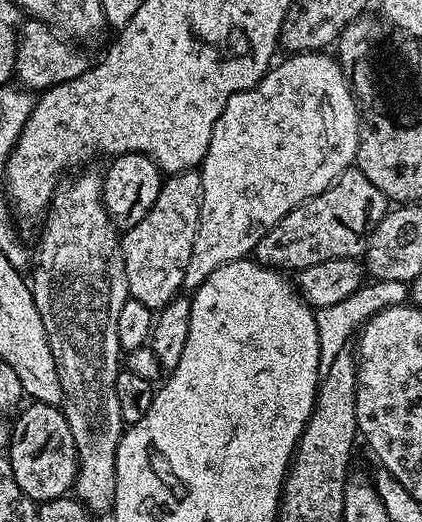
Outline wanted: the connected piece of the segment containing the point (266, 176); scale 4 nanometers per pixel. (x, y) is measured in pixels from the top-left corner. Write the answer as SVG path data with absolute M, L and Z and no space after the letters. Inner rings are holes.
M321 50L287 55L287 60L279 59L256 87L228 98L212 130L208 154L200 165L202 198L198 205L198 237L192 246L183 289L196 289L220 266L247 259L260 238L264 238L280 218L305 200L319 196L338 175L354 164L358 129L354 126L346 128L346 120L353 121L356 116L355 109L346 105L348 77L337 59L326 54ZM278 124L290 124L290 128L294 128L294 124L310 124L314 136L310 136L310 144L306 144L306 160L294 160L294 156L290 156L290 160L278 160L278 140L282 140L282 136L278 136Z

